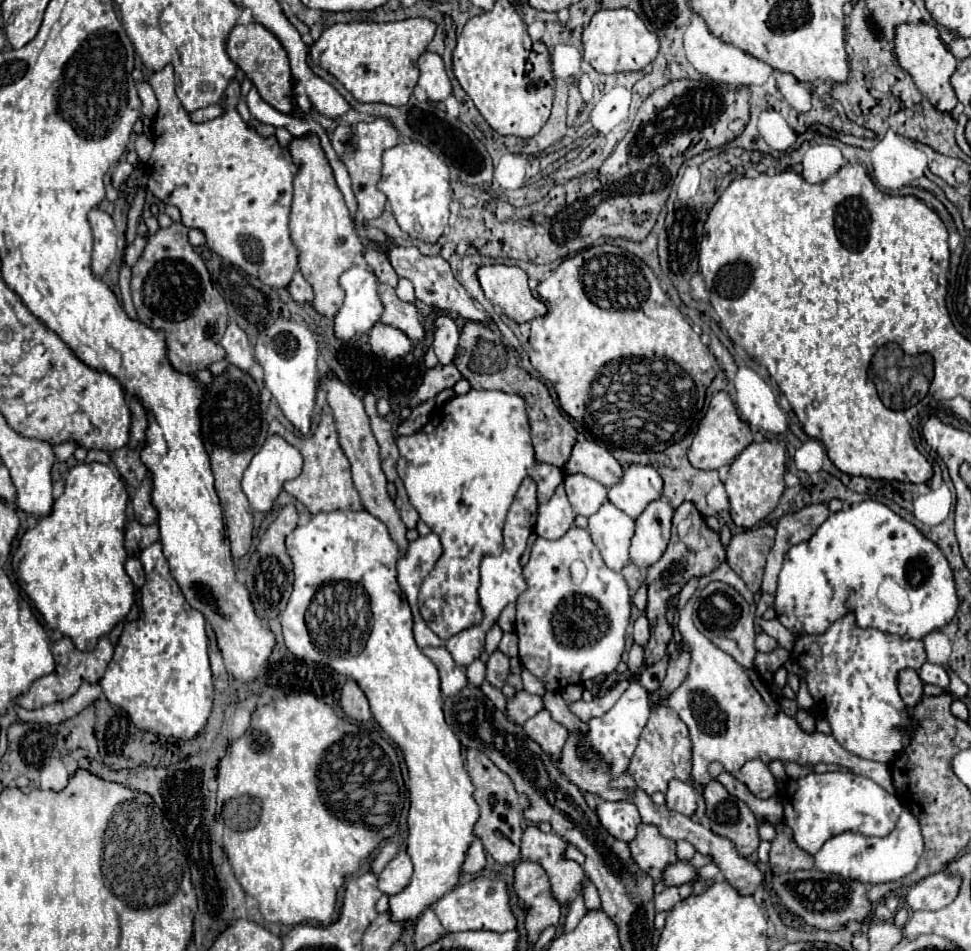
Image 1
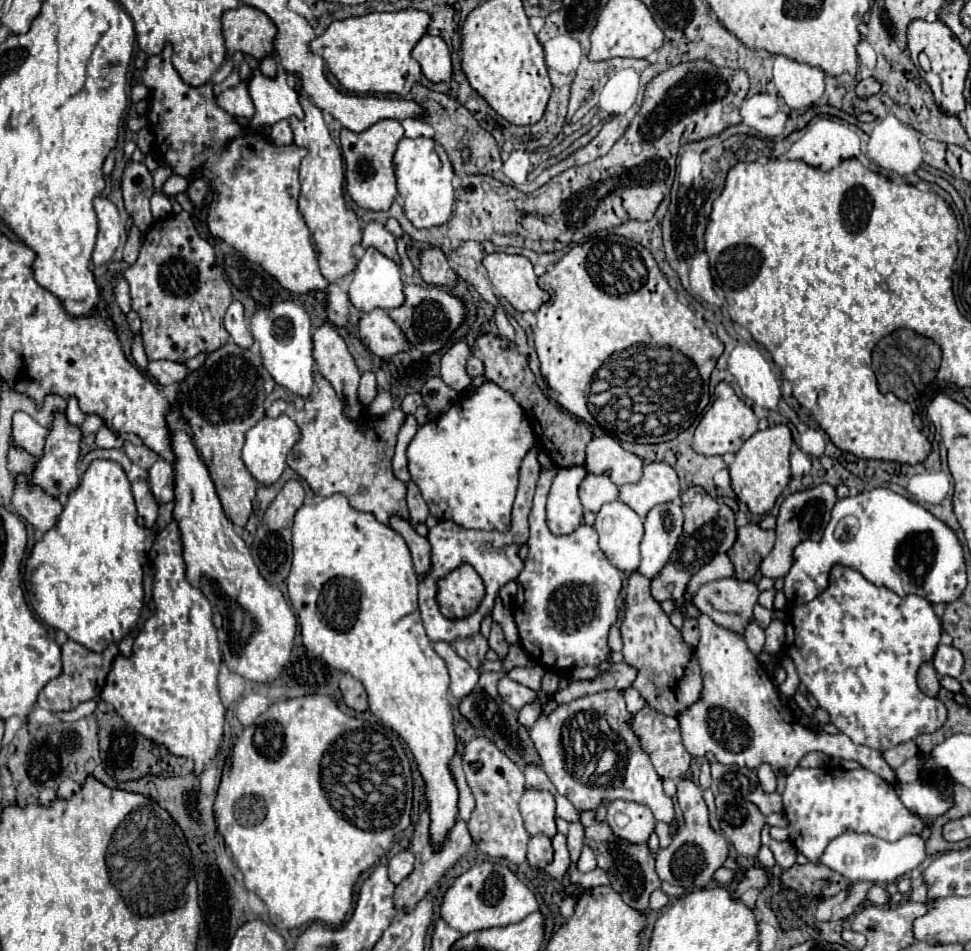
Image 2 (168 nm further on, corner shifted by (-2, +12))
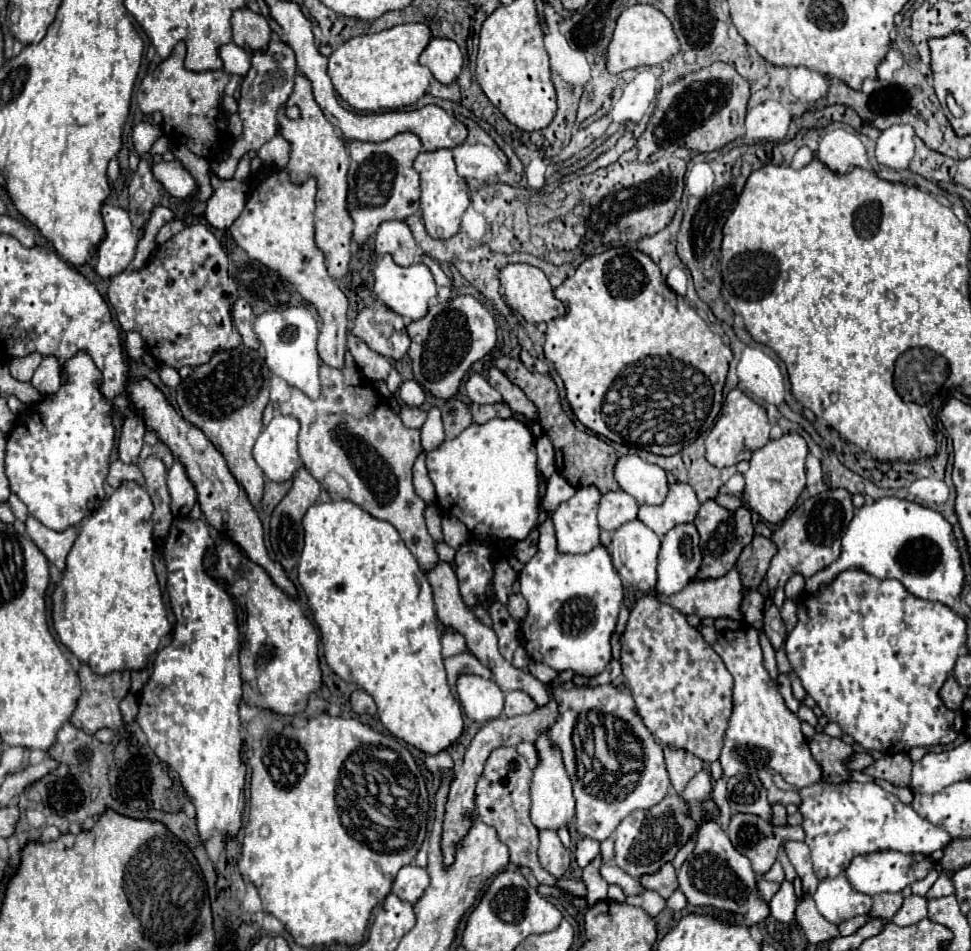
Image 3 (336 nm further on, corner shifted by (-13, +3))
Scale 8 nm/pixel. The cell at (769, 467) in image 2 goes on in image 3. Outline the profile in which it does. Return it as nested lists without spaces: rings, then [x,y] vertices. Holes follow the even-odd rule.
[[[784,434],[778,440],[770,440],[766,446],[758,448],[750,458],[750,468],[744,474],[746,490],[744,498],[752,510],[756,510],[766,522],[778,524],[786,518],[790,508],[796,504],[800,492],[806,486],[806,462],[808,446],[800,434]]]

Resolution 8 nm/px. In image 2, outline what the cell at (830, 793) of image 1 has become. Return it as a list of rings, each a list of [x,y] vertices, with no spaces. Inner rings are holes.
[[[817,767],[795,771],[787,777],[783,791],[783,811],[789,819],[789,839],[809,861],[817,863],[827,843],[843,831],[871,833],[875,837],[895,841],[909,833],[921,833],[923,823],[911,815],[899,801],[895,787],[867,769],[845,771],[839,767]]]

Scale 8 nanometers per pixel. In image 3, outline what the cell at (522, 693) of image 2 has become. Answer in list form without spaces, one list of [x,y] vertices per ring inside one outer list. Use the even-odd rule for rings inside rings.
[[[520,690],[508,692],[506,694],[506,702],[504,702],[504,716],[522,716],[522,714],[530,714],[536,710],[534,700],[530,700],[530,696],[526,696]]]

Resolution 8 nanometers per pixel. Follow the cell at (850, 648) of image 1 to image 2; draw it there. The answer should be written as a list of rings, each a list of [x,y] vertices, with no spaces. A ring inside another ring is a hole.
[[[835,565],[833,571],[831,571],[831,577],[829,577],[829,587],[817,599],[813,599],[811,603],[801,605],[801,607],[795,607],[791,611],[791,617],[787,621],[787,641],[785,641],[785,645],[789,645],[787,647],[787,655],[797,665],[797,673],[799,673],[801,683],[817,699],[817,703],[831,715],[831,723],[835,723],[835,727],[841,733],[845,733],[853,743],[865,745],[865,747],[871,747],[871,749],[877,749],[877,751],[887,751],[887,749],[891,749],[891,747],[895,747],[899,743],[905,743],[909,739],[915,739],[921,733],[937,731],[945,723],[945,717],[947,717],[945,705],[939,699],[927,697],[917,687],[917,669],[919,669],[921,663],[933,659],[933,653],[937,649],[939,639],[941,639],[941,621],[933,613],[933,607],[931,607],[931,603],[927,603],[927,599],[917,597],[917,595],[897,597],[893,591],[889,591],[885,587],[875,587],[873,583],[869,583],[867,579],[863,579],[863,575],[859,575],[857,571],[853,571],[849,567],[843,567],[843,565]]]

